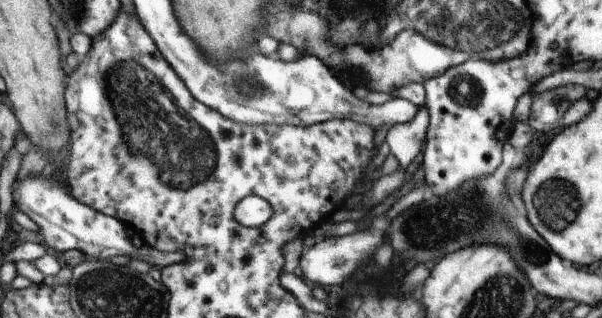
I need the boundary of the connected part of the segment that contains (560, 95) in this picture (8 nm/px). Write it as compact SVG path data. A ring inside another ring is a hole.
M578 85L556 87L531 96L530 113L526 124L535 132L547 133L561 125L564 111L577 97L585 97L585 88Z

